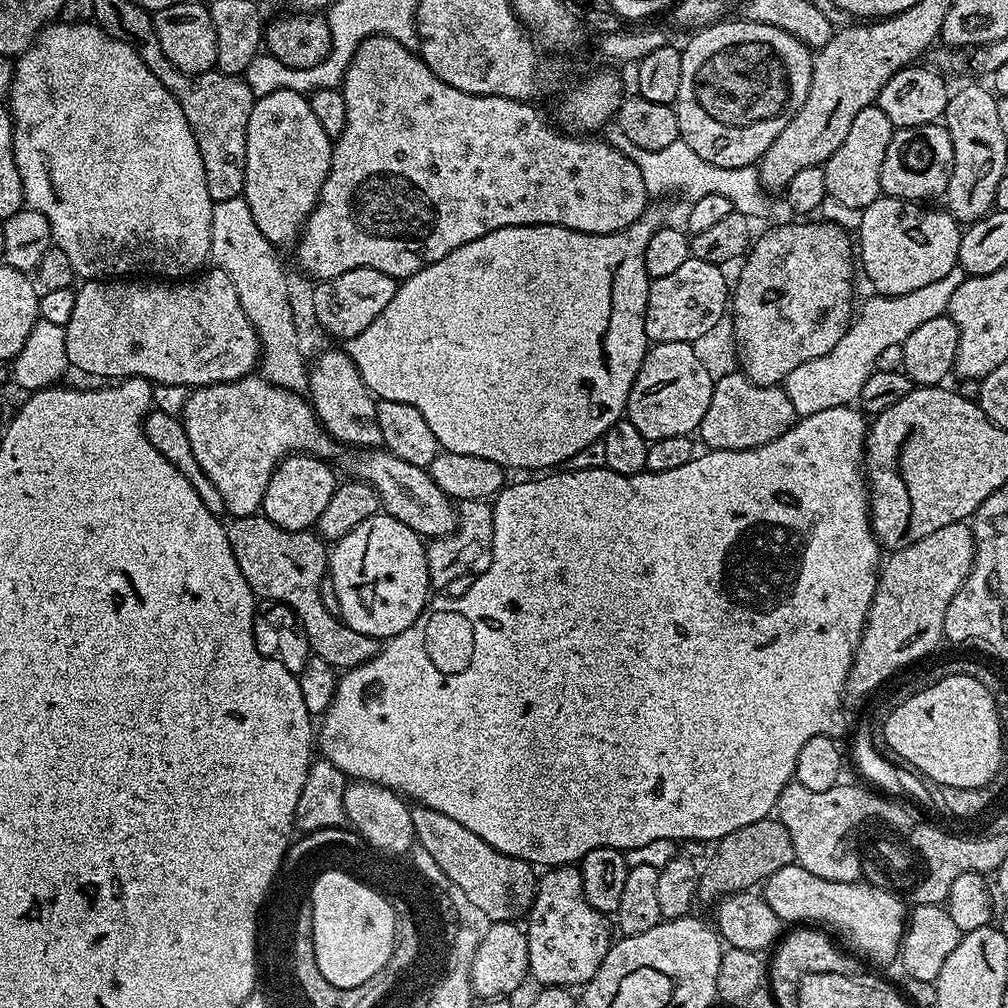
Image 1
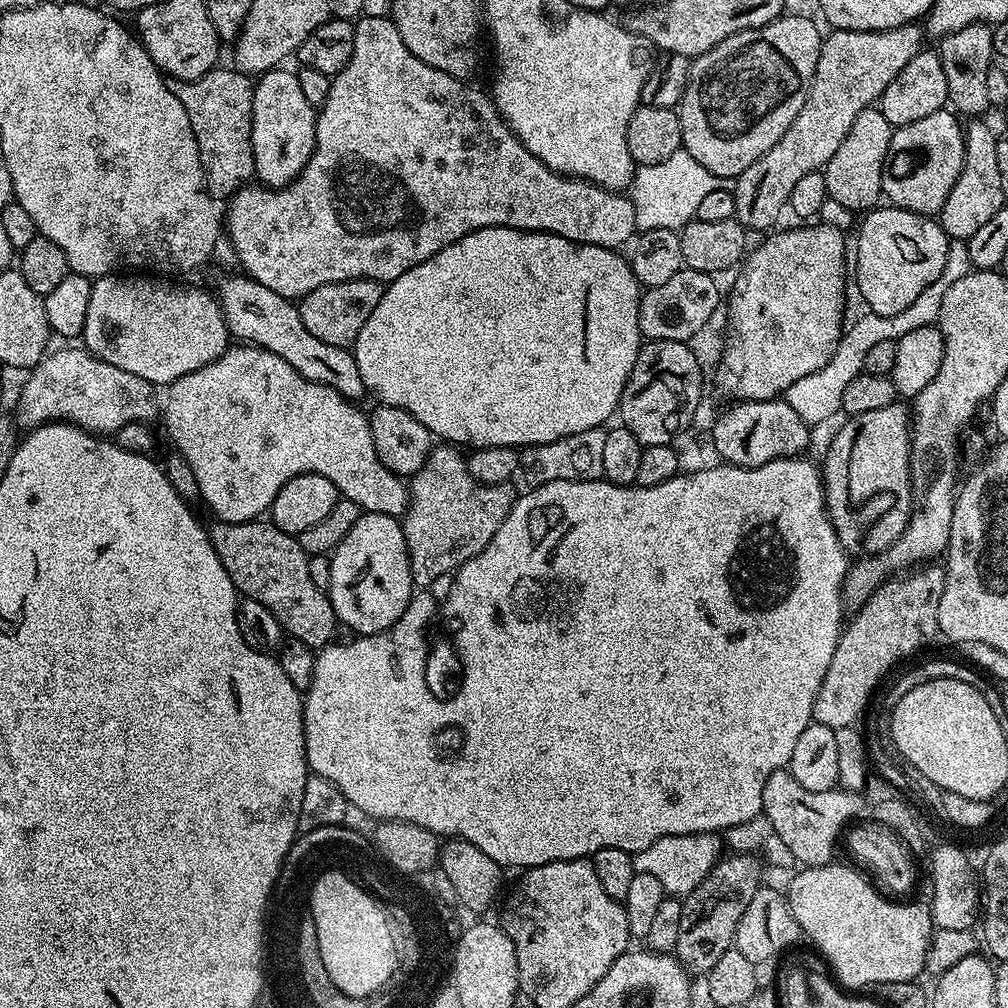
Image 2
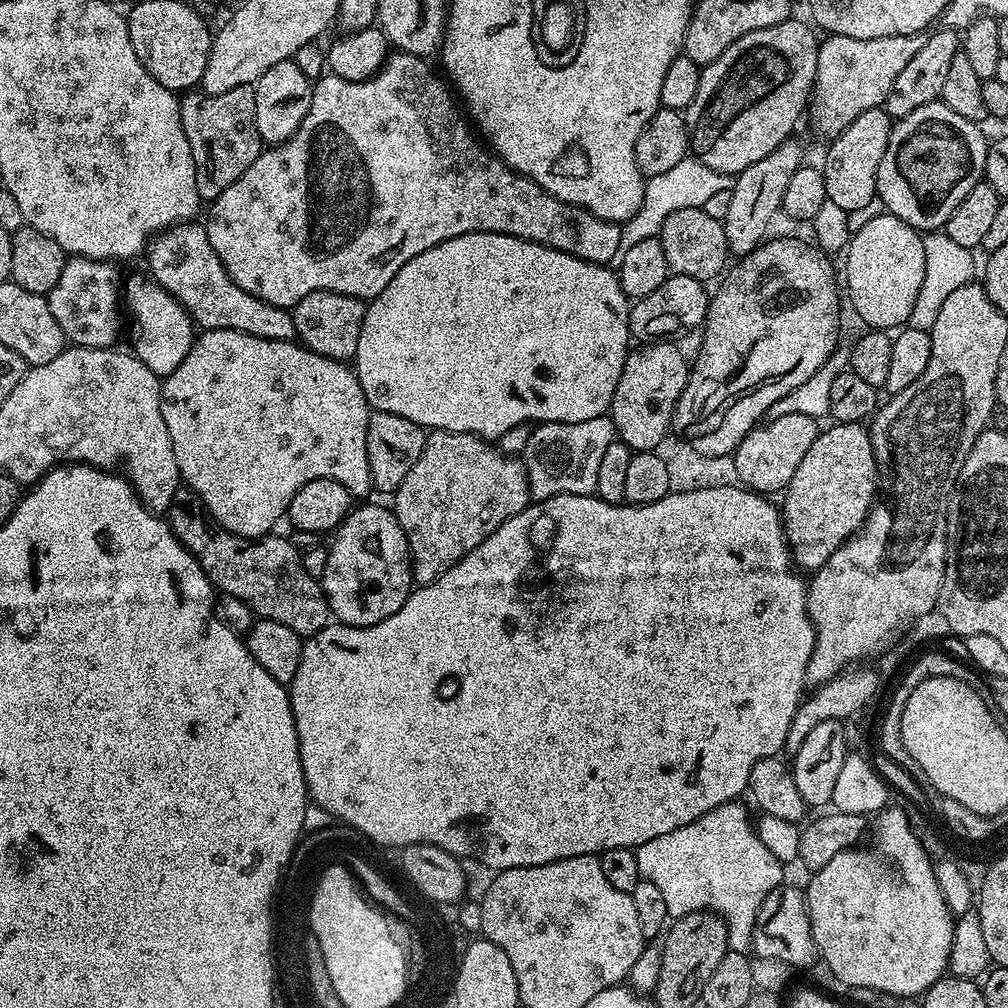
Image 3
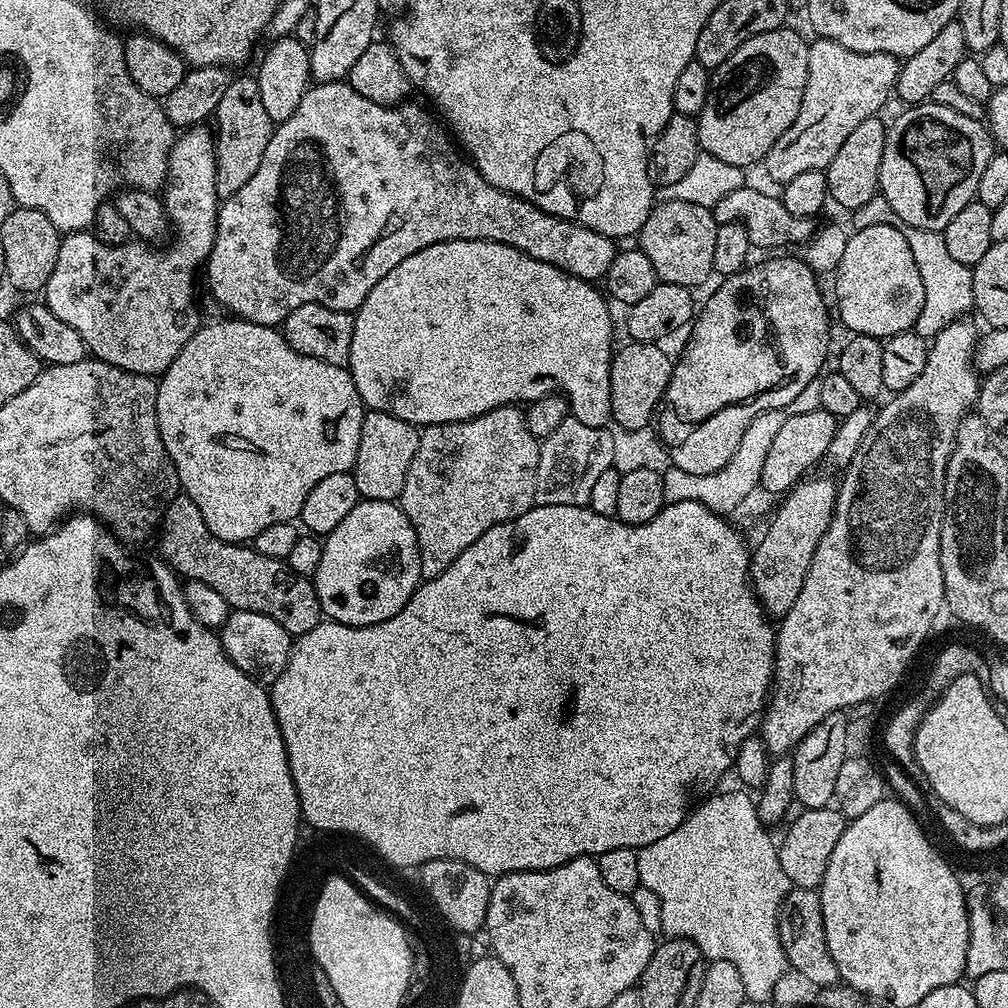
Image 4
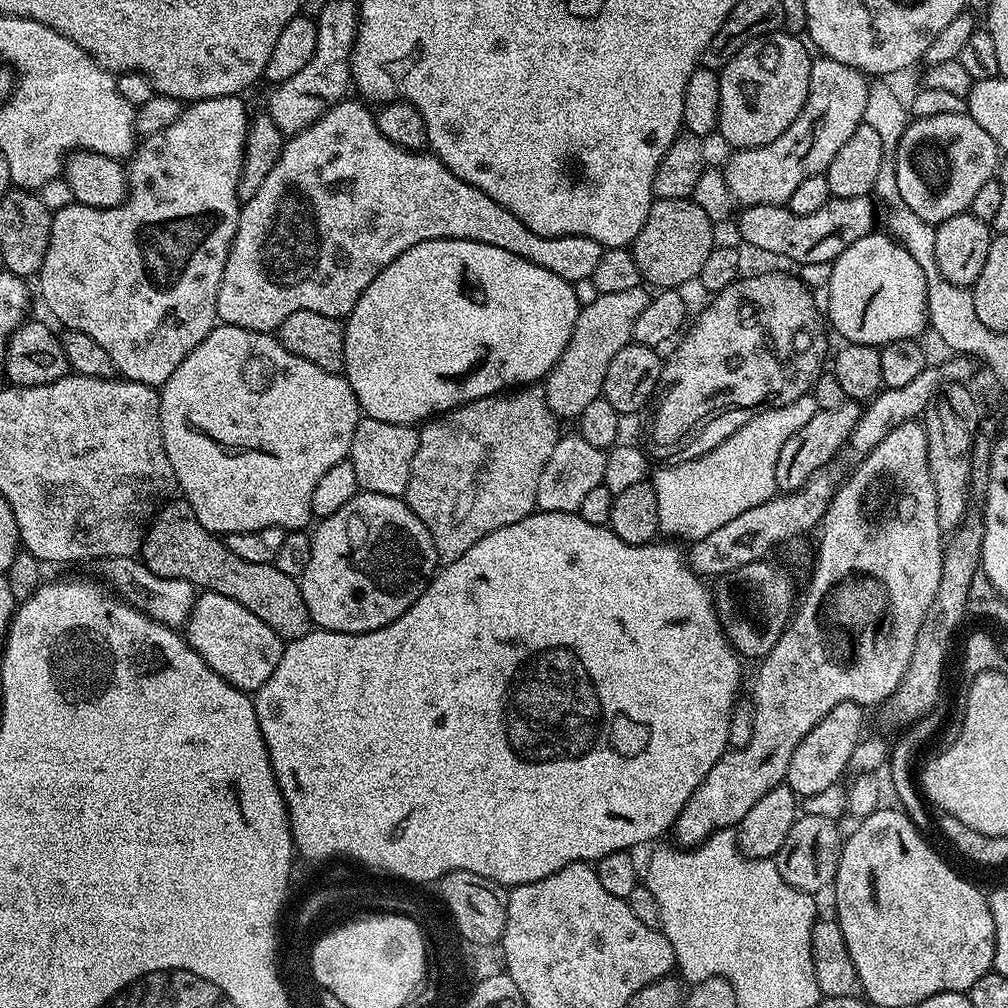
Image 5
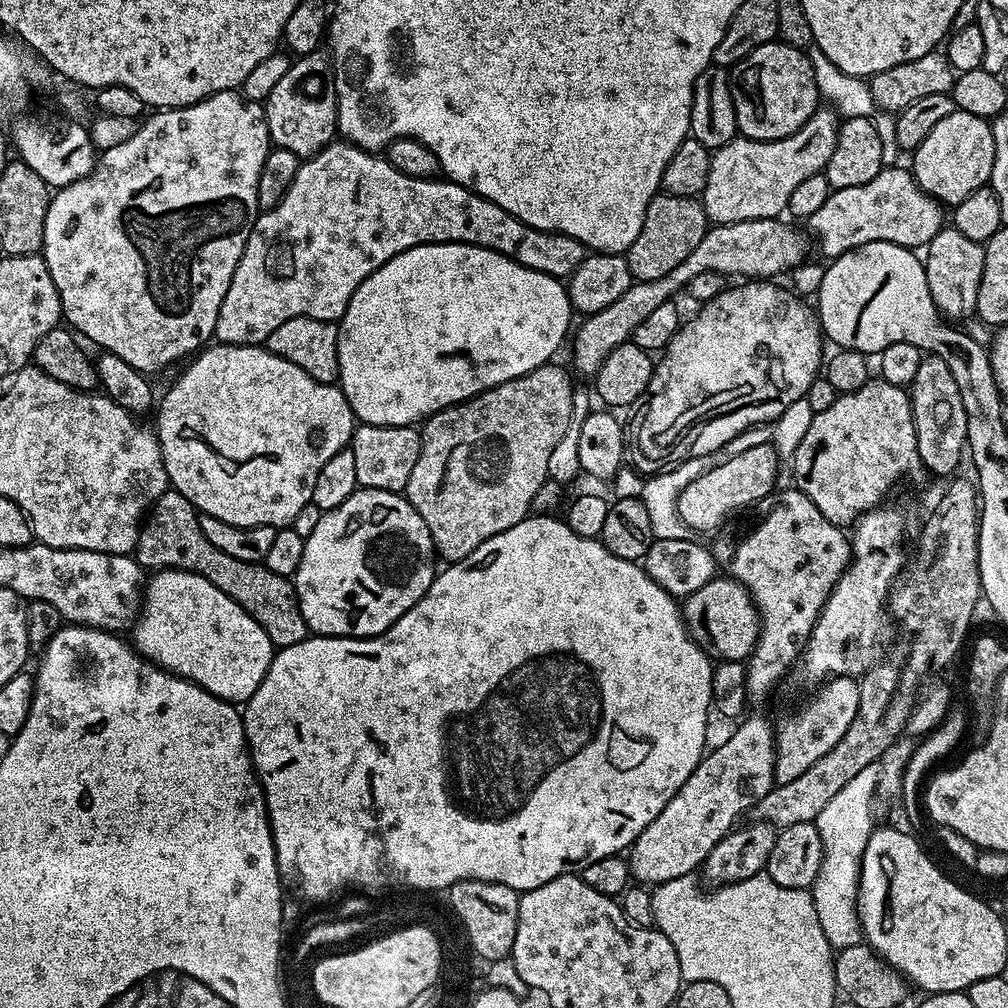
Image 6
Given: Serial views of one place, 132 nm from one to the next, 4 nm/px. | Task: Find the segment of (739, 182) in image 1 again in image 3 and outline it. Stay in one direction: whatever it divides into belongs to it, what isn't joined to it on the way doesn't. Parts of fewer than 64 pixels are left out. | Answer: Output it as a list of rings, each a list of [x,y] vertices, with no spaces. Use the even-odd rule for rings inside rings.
[[[687,156],[678,162],[673,169],[664,174],[651,176],[644,186],[643,202],[636,214],[626,220],[620,229],[621,241],[619,242],[617,259],[626,256],[635,243],[644,242],[646,238],[657,237],[666,218],[677,210],[704,207],[711,195],[718,194],[721,190],[731,191],[735,179],[730,175],[722,175],[720,171],[711,170],[695,157]]]

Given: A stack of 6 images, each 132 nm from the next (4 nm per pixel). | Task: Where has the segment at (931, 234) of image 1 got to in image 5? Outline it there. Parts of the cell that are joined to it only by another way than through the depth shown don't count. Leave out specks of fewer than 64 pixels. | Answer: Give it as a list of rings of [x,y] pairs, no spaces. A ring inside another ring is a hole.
[[[873,230],[866,238],[858,238],[858,242],[854,242],[854,246],[850,246],[846,250],[842,250],[842,254],[837,260],[833,260],[832,273],[830,274],[830,282],[826,289],[826,295],[828,295],[828,312],[826,308],[826,316],[832,324],[836,327],[836,332],[841,337],[841,341],[849,344],[875,344],[877,346],[883,346],[894,342],[895,340],[910,340],[919,337],[920,331],[923,328],[929,327],[928,322],[928,279],[922,274],[922,266],[918,266],[918,262],[914,262],[914,258],[910,258],[910,254],[901,246],[898,241],[892,239],[891,236],[885,234],[880,230]]]

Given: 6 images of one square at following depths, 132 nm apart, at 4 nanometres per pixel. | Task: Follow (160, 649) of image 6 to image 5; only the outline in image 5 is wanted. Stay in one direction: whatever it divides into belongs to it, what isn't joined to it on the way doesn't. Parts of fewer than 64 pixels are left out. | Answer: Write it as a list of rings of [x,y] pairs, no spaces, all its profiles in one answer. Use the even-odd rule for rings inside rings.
[[[207,590],[197,595],[192,612],[186,625],[188,645],[197,652],[230,686],[249,694],[255,694],[260,687],[274,674],[278,658],[282,658],[285,641],[277,632],[270,630],[262,618],[254,618],[246,606],[234,602],[217,592]]]

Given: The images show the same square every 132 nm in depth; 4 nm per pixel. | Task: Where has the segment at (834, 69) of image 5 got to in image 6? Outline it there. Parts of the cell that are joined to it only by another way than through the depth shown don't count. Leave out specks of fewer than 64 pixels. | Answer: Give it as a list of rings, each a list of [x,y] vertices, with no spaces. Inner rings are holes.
[[[821,106],[816,109],[810,119],[794,134],[777,140],[750,140],[737,138],[726,142],[726,146],[712,152],[710,178],[706,178],[706,186],[702,193],[704,213],[713,225],[733,224],[747,220],[775,220],[787,209],[790,194],[806,178],[824,172],[830,162],[830,154],[834,154],[834,142],[838,142],[838,130],[841,117],[831,107]]]

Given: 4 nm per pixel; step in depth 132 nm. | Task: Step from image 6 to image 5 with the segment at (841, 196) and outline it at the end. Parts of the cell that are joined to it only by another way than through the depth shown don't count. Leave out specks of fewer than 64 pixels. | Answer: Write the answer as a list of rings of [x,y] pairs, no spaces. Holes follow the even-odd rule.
[[[871,195],[859,196],[858,198],[838,198],[833,196],[826,202],[826,206],[821,206],[814,210],[814,214],[794,214],[786,206],[778,204],[750,204],[739,209],[740,212],[740,236],[752,248],[757,248],[760,252],[769,252],[772,256],[785,256],[788,260],[793,260],[796,266],[809,264],[810,262],[826,262],[831,264],[858,238],[866,238],[877,227],[878,212],[877,205]]]

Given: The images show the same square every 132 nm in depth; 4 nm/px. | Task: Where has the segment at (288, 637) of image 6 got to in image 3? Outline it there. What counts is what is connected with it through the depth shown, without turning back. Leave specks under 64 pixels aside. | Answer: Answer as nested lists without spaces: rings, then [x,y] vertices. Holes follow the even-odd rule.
[[[187,490],[174,494],[166,519],[178,542],[182,542],[182,546],[186,546],[186,550],[195,558],[198,566],[202,566],[206,578],[217,593],[239,598],[241,602],[246,602],[246,606],[250,606],[250,610],[259,619],[282,622],[282,626],[290,626],[290,630],[294,630],[301,638],[310,637],[328,627],[330,609],[328,599],[324,597],[321,581],[310,578],[310,574],[306,574],[302,552],[294,547],[287,535],[269,534],[253,538],[234,534],[226,530],[217,520],[213,520],[204,503],[193,492]]]

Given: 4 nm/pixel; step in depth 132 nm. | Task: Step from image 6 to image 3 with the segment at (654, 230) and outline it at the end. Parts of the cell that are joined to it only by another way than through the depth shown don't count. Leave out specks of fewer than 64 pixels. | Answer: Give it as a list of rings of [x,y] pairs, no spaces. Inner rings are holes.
[[[704,207],[677,210],[670,214],[661,226],[658,239],[662,242],[662,251],[666,254],[669,273],[678,276],[694,278],[701,282],[709,282],[708,280],[712,279],[715,281],[725,271],[730,260],[724,221],[710,218]]]

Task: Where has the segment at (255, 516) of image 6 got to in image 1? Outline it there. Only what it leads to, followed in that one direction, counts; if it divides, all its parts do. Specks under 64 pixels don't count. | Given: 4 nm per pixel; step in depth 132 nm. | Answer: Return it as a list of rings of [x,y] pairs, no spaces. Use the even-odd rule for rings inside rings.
[[[260,374],[244,376],[234,382],[205,384],[202,388],[191,389],[182,419],[186,438],[190,438],[190,447],[194,450],[194,458],[198,458],[203,479],[208,479],[216,487],[225,510],[232,518],[255,516],[261,511],[260,503],[266,494],[266,486],[270,483],[270,474],[274,474],[284,457],[306,452],[332,462],[342,451],[341,445],[332,439],[316,419],[316,409],[303,395],[294,393],[289,388],[280,388]],[[348,446],[343,451],[344,453],[340,456],[340,464],[348,471],[347,475],[357,480],[364,480],[370,486],[374,486],[374,490],[380,499],[381,509],[387,515],[398,518],[398,522],[406,522],[406,526],[410,526],[410,530],[414,530],[419,536],[425,538],[449,536],[455,530],[458,523],[457,505],[445,492],[438,490],[438,486],[434,486],[434,478],[428,472],[428,469],[412,468],[410,462],[402,462],[402,458],[398,458],[387,450],[357,450]]]

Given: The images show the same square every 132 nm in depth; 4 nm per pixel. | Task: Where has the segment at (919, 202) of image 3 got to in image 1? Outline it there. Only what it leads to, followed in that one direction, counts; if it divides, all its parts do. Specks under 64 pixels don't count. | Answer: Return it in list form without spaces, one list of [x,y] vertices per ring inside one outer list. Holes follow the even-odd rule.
[[[943,123],[910,126],[893,131],[886,159],[882,162],[881,193],[905,202],[928,202],[931,196],[943,197],[948,190],[954,166],[954,142]]]

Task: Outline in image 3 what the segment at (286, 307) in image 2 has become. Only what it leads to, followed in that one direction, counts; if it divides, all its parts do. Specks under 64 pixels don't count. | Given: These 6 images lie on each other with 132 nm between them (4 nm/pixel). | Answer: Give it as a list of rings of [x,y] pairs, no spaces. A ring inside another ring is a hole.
[[[196,223],[176,224],[148,241],[147,271],[152,279],[157,280],[188,311],[193,325],[201,329],[238,330],[258,338],[295,341],[291,311],[262,302],[254,298],[254,294],[246,294],[242,286],[233,284],[218,254],[214,254],[214,246],[210,246],[207,227]]]

